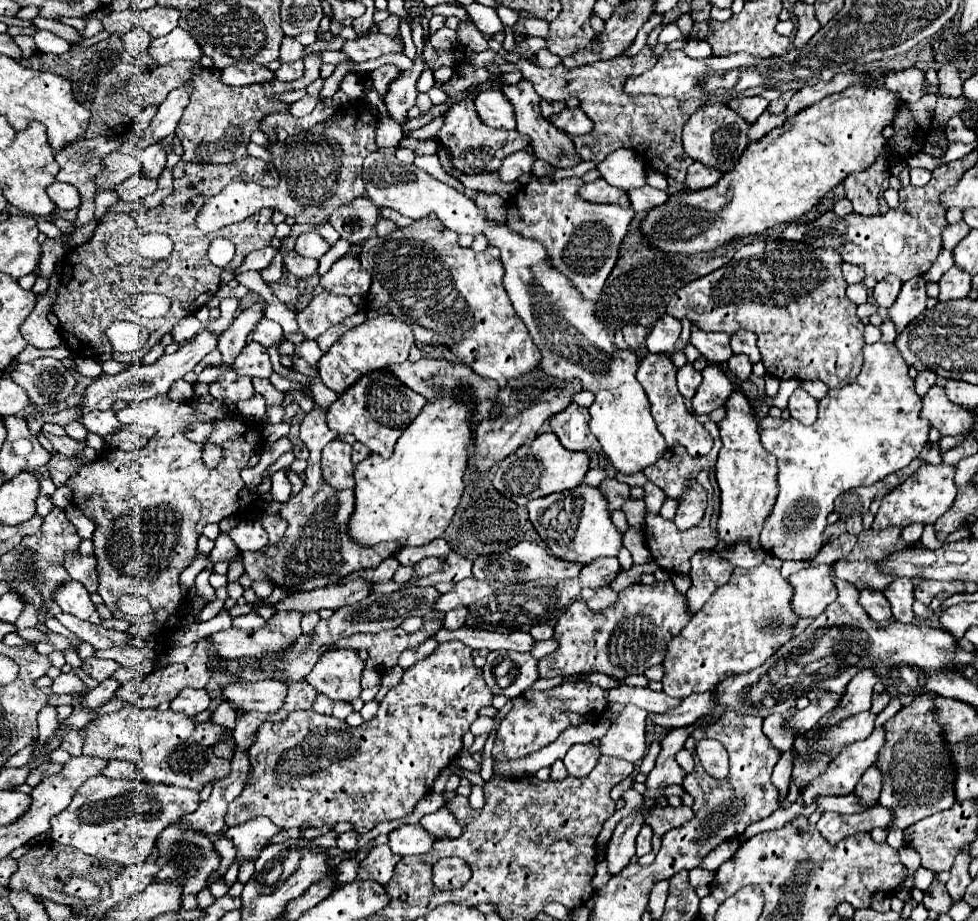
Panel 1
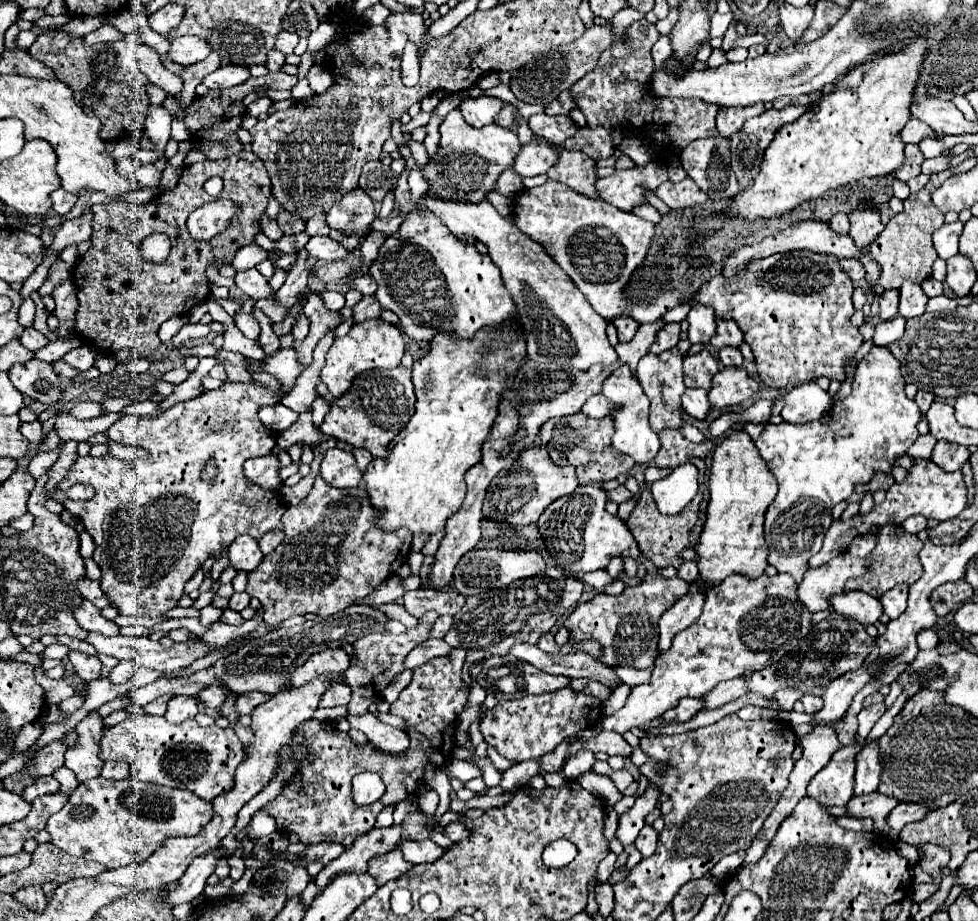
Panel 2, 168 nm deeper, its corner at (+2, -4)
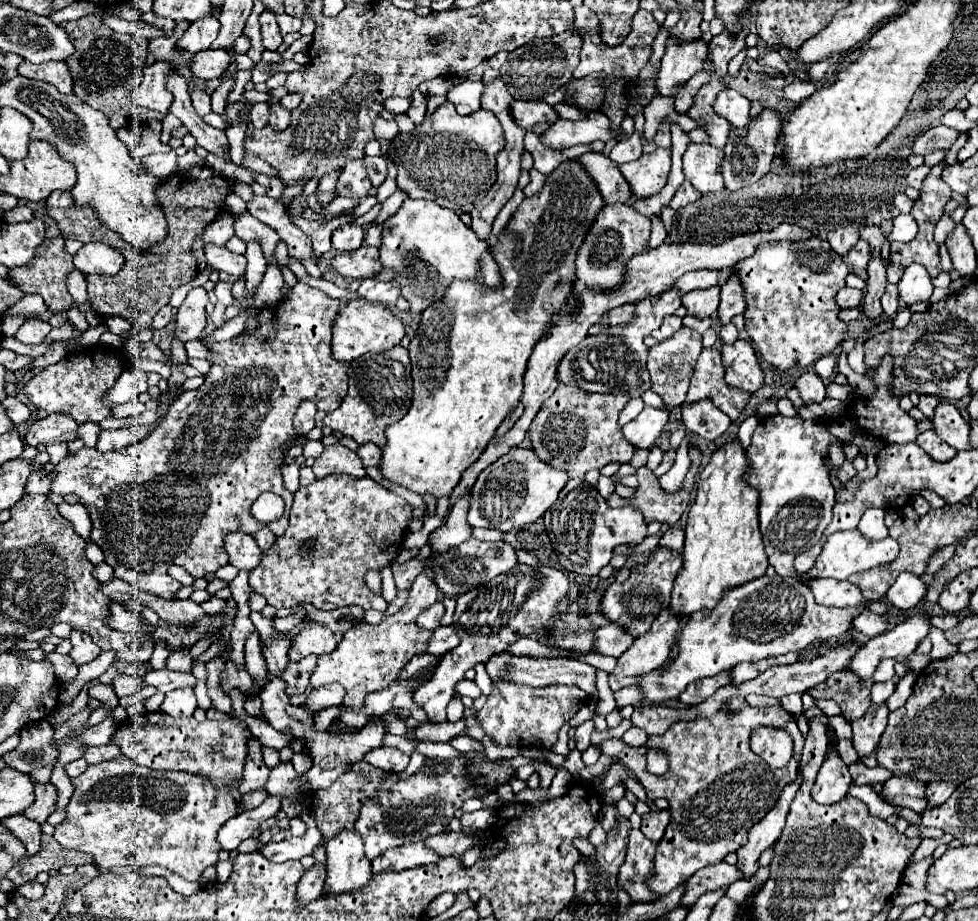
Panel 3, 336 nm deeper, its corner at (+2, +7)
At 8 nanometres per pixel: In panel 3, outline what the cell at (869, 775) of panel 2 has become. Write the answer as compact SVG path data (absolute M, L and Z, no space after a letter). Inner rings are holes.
M871 704L869 710L851 724L853 726L853 746L859 752L859 758L869 756L873 748L879 744L879 738L887 726L887 714L889 710L885 704L881 704L879 708Z

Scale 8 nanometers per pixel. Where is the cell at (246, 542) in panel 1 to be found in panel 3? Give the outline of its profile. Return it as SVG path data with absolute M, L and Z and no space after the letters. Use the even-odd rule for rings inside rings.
M233 532L225 536L225 550L229 554L229 564L233 564L237 570L253 570L261 560L257 542L245 532Z

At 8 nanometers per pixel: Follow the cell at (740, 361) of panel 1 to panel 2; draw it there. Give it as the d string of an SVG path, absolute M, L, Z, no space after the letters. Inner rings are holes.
M725 347L719 351L719 361L723 367L743 367L741 351L735 347Z

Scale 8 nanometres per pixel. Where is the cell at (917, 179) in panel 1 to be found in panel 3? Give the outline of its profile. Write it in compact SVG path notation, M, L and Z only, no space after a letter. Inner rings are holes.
M919 166L919 168L913 168L909 174L907 174L907 184L911 186L911 188L917 188L917 190L921 190L921 186L923 186L923 180L927 178L927 174L929 174L929 166Z

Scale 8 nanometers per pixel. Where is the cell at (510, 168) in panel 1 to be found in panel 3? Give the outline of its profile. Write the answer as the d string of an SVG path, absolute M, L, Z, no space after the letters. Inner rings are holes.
M585 110L581 120L557 120L543 136L541 142L553 150L571 148L575 144L593 144L597 140L609 142L611 138L621 136L621 128L617 134L611 132L611 120L599 110Z

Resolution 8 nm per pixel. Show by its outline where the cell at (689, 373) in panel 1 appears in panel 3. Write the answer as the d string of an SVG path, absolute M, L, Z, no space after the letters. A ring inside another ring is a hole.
M711 400L683 404L681 414L687 430L699 434L705 440L717 440L731 424L731 418L727 418L719 408L715 408Z

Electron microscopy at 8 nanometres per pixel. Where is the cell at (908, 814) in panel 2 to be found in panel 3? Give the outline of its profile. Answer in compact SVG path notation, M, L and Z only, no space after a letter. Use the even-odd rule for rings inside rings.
M931 782L927 786L927 800L931 802L931 806L939 806L953 794L957 786L957 782Z

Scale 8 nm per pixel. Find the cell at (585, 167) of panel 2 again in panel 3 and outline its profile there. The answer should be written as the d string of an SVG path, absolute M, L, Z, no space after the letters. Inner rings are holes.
M589 152L575 160L583 164L587 174L597 182L597 188L607 204L631 200L631 186L627 186L627 180L623 180L617 162L613 162L601 152Z

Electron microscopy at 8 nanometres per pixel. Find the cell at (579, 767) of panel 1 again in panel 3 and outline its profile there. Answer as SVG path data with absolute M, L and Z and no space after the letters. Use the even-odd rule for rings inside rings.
M587 720L585 724L581 724L577 730L575 730L575 746L579 752L585 752L589 746L591 746L591 732L595 730L593 726L593 720Z

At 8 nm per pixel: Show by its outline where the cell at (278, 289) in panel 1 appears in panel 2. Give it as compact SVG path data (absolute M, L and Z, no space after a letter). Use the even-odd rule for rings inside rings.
M247 269L247 271L237 273L235 275L235 283L251 299L257 299L259 301L259 299L273 297L273 289L271 289L269 281L257 269Z

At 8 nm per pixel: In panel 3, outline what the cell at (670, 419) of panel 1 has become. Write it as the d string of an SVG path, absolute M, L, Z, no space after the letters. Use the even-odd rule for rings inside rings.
M679 328L679 332L675 332L675 336L655 344L653 348L649 348L649 360L647 360L647 370L651 374L651 382L653 382L653 392L659 394L665 402L667 408L675 408L681 406L685 402L687 396L687 388L689 388L689 378L693 374L695 362L701 354L703 346L701 346L701 334L689 328Z

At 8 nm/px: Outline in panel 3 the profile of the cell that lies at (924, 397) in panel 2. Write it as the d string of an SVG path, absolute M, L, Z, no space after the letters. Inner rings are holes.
M923 394L923 396L919 398L919 406L917 406L917 408L923 412L923 416L927 416L927 418L931 420L931 416L933 416L937 404L939 404L939 400L937 400L935 396L927 396L927 394Z

